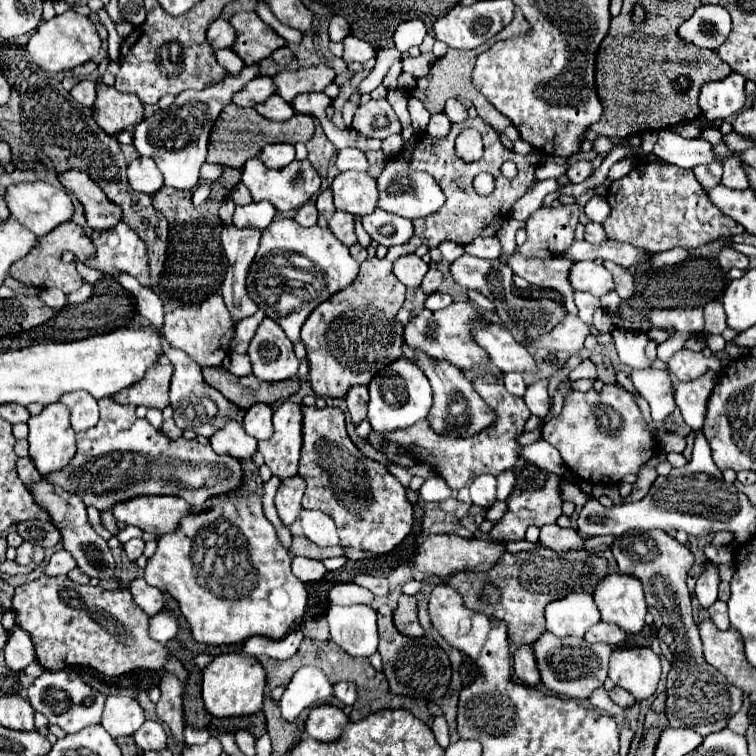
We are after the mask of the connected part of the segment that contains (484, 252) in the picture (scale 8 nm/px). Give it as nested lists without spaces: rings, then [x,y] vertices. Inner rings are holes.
[[[478,236],[470,244],[466,244],[464,250],[466,250],[466,254],[492,260],[492,258],[498,258],[500,256],[500,242],[498,242],[496,236],[486,236],[486,238]]]

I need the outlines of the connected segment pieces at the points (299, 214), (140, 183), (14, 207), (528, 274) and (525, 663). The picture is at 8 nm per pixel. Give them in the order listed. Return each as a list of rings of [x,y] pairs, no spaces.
[[[308,202],[308,204],[304,204],[302,208],[298,208],[296,210],[296,222],[300,224],[300,226],[316,226],[316,220],[318,220],[318,212],[316,212],[316,206],[312,204],[312,202]]]
[[[136,158],[132,164],[128,164],[128,182],[134,190],[144,194],[154,194],[164,186],[160,170],[156,168],[154,160],[148,158]]]
[[[44,182],[16,184],[8,188],[6,202],[12,216],[38,238],[72,220],[74,204],[64,190]]]
[[[512,252],[506,256],[506,264],[514,270],[516,276],[536,284],[536,286],[548,286],[564,294],[564,304],[570,314],[578,314],[578,308],[572,298],[572,288],[568,284],[568,268],[574,264],[568,258],[562,256],[550,256],[550,258],[528,258],[520,252]]]
[[[520,646],[514,652],[512,666],[514,666],[514,674],[518,676],[518,680],[524,682],[526,686],[540,684],[540,674],[538,674],[538,668],[536,668],[536,662],[532,656],[532,646]]]

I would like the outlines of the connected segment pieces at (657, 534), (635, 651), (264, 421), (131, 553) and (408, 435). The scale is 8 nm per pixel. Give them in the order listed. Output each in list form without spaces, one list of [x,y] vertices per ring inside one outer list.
[[[660,530],[648,532],[626,532],[612,544],[612,554],[618,562],[622,574],[634,576],[642,582],[646,604],[654,606],[664,624],[672,630],[676,652],[674,662],[666,678],[666,718],[672,728],[692,728],[702,736],[720,732],[726,728],[730,716],[742,708],[744,692],[732,686],[724,674],[720,674],[712,664],[706,662],[702,654],[702,642],[698,636],[698,626],[692,618],[690,590],[686,586],[688,570],[694,564],[692,552],[678,544],[672,536]]]
[[[618,648],[612,652],[610,656],[610,670],[608,670],[608,678],[620,686],[626,688],[628,692],[634,694],[636,700],[644,700],[650,698],[656,692],[658,680],[660,680],[660,658],[652,648]]]
[[[254,404],[250,410],[246,410],[242,424],[250,436],[256,440],[266,440],[272,436],[272,408],[268,404]]]
[[[130,540],[130,542],[126,542],[124,544],[124,552],[126,552],[126,556],[128,556],[128,560],[136,560],[138,556],[142,556],[142,550],[144,550],[144,540]]]
[[[484,376],[484,378],[476,378],[474,380],[474,390],[482,396],[482,400],[490,406],[490,410],[496,414],[494,424],[490,424],[488,428],[484,428],[482,432],[478,432],[476,436],[468,436],[468,438],[456,438],[456,436],[448,436],[448,434],[438,434],[434,432],[434,428],[430,426],[430,422],[424,418],[408,428],[398,428],[392,432],[370,432],[368,434],[368,442],[382,452],[382,446],[386,442],[398,444],[400,448],[404,448],[418,464],[428,464],[434,468],[434,472],[438,476],[442,476],[446,480],[446,484],[456,492],[460,488],[464,488],[472,478],[482,476],[482,474],[492,474],[498,476],[506,470],[512,470],[516,474],[516,478],[520,480],[520,474],[526,466],[532,466],[532,462],[526,462],[526,458],[522,456],[522,446],[518,444],[518,436],[524,432],[524,424],[530,418],[530,412],[524,404],[522,398],[510,394],[504,388],[504,380],[496,378],[496,376]]]

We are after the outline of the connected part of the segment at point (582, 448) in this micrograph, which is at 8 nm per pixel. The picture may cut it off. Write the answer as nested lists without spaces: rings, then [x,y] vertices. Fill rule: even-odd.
[[[606,384],[600,392],[594,388],[588,392],[568,390],[562,414],[544,422],[542,436],[546,442],[550,442],[560,452],[566,468],[590,484],[618,484],[624,476],[636,474],[640,470],[640,466],[656,450],[656,444],[648,432],[648,424],[644,422],[634,396],[630,392],[626,392],[620,384]]]

